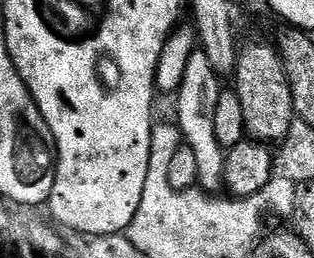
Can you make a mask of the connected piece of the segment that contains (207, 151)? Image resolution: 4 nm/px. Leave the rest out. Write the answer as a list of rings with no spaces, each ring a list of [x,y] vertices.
[[[200,48],[188,60],[188,68],[184,71],[184,80],[176,95],[178,101],[178,118],[176,125],[182,132],[184,142],[192,148],[199,168],[197,185],[207,192],[218,192],[223,189],[222,173],[226,164],[226,151],[220,140],[216,140],[216,103],[224,89],[220,72],[212,68],[208,56]]]

